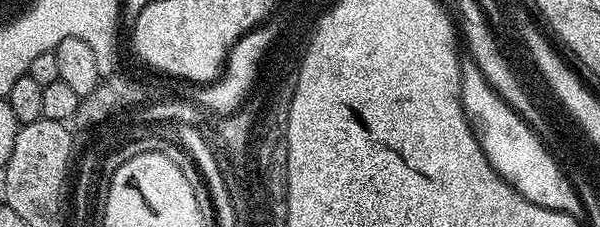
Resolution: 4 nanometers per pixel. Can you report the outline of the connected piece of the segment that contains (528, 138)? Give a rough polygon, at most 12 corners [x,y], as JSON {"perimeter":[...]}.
{"perimeter":[[474,58],[459,102],[481,151],[517,188],[547,146]]}

